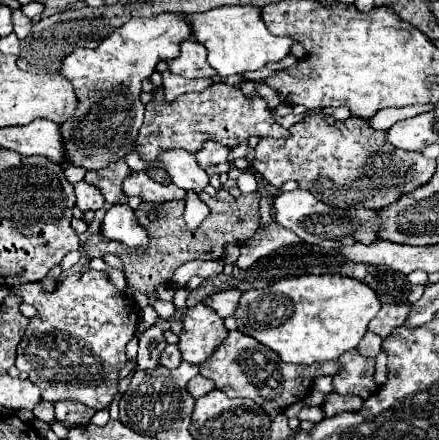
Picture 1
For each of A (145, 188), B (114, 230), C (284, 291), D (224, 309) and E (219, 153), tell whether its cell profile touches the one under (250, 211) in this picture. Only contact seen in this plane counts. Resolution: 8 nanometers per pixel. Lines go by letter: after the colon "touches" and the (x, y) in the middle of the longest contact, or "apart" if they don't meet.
A: touches (163, 201)
B: touches (147, 232)
C: apart
D: apart
E: apart

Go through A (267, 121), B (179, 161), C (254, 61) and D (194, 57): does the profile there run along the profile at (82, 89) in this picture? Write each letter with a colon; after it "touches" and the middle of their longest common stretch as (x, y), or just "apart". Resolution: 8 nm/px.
A: touches (139, 127)
B: apart
C: touches (191, 26)
D: touches (179, 49)

